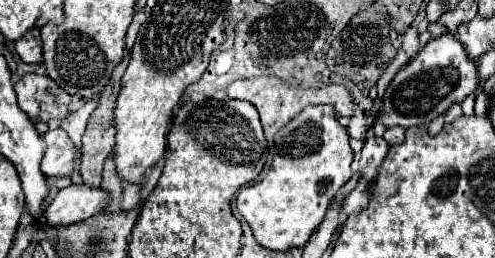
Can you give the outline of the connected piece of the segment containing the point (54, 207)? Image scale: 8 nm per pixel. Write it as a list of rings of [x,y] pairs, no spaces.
[[[70,185],[56,193],[54,201],[46,209],[46,225],[72,225],[84,221],[98,211],[102,211],[108,203],[108,197],[102,189],[92,189],[88,185]]]

